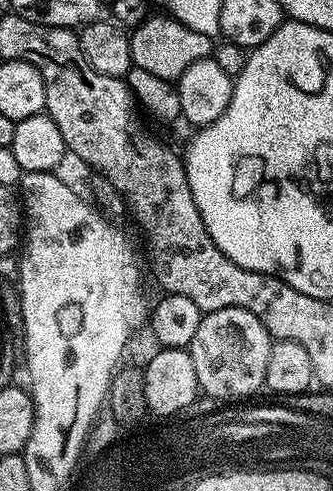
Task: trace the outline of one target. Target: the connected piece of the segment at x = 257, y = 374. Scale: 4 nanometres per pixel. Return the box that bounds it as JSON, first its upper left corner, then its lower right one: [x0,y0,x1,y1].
[188,307,271,403]

